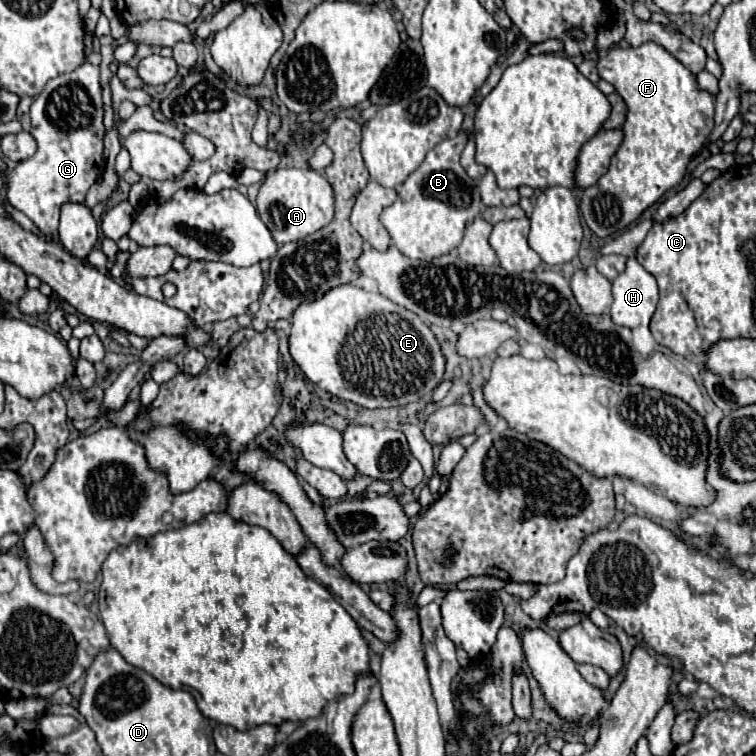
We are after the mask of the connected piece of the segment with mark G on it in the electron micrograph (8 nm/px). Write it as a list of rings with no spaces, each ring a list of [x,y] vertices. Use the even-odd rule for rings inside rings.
[[[85,62],[77,70],[69,74],[61,74],[59,78],[53,78],[51,82],[45,84],[43,92],[35,96],[31,104],[31,136],[37,142],[37,152],[27,158],[25,162],[19,162],[15,168],[7,170],[5,174],[5,186],[7,186],[7,200],[21,210],[27,218],[33,220],[33,224],[51,240],[57,240],[57,228],[59,228],[59,214],[61,206],[67,202],[83,202],[85,194],[89,188],[95,184],[99,178],[101,170],[105,168],[103,164],[103,88],[99,80],[99,66]]]

